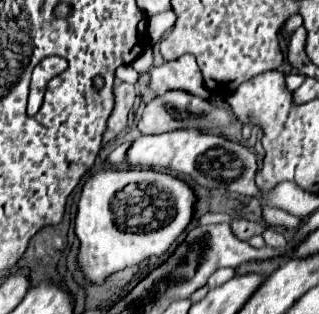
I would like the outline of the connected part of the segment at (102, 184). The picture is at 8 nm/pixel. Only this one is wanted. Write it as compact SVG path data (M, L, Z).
M101 170L93 174L83 186L75 220L75 234L81 240L77 264L85 280L101 284L113 272L167 252L187 228L193 216L193 202L193 190L169 174L153 170Z

